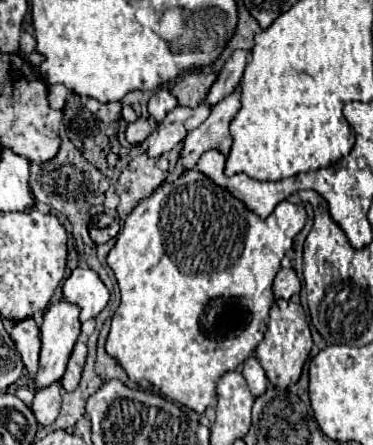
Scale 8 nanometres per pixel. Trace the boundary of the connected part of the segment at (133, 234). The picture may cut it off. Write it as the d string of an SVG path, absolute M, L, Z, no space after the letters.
M198 169L184 171L174 183L164 183L160 185L148 199L142 199L136 209L126 217L124 229L120 231L116 245L110 249L106 263L114 271L114 277L120 287L120 307L116 309L110 325L110 333L106 339L106 353L118 361L118 365L126 371L126 375L132 381L148 381L152 387L156 387L166 399L176 401L196 413L204 413L208 407L216 407L216 381L228 373L238 369L246 357L252 355L260 339L264 337L264 331L268 329L266 317L274 301L272 293L272 281L280 269L280 261L284 253L292 247L292 239L296 233L302 231L306 223L306 211L300 205L294 205L290 201L282 201L276 205L276 213L268 217L268 221L260 219L258 215L250 213L244 203L240 203L234 195L224 191L222 187L214 185L206 175L202 175Z

